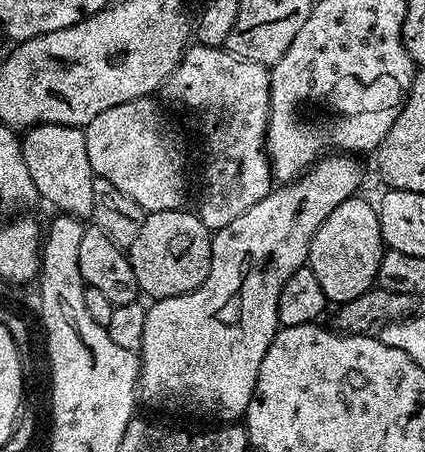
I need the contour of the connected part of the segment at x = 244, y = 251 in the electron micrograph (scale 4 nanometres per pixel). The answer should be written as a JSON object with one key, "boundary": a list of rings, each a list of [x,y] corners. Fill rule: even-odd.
{"boundary":[[[328,153],[316,160],[304,174],[298,178],[285,182],[277,186],[258,205],[250,205],[242,217],[234,217],[230,225],[226,225],[222,230],[215,232],[212,237],[212,260],[210,261],[210,273],[206,281],[198,289],[194,289],[185,295],[178,297],[166,297],[157,299],[146,310],[146,329],[142,333],[142,345],[139,349],[140,357],[140,385],[138,395],[141,400],[144,399],[152,407],[176,407],[179,403],[185,403],[192,411],[197,411],[200,415],[213,415],[216,421],[240,421],[247,416],[248,406],[254,393],[254,385],[258,381],[258,369],[262,369],[262,357],[266,357],[266,349],[270,349],[270,341],[274,341],[277,330],[280,327],[280,318],[278,317],[278,301],[286,281],[299,267],[305,266],[308,261],[308,250],[312,244],[314,233],[330,217],[330,213],[342,201],[357,194],[356,186],[360,183],[360,163],[355,154],[352,153]]]}

